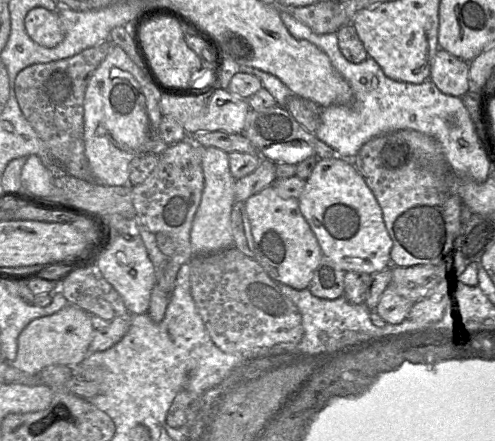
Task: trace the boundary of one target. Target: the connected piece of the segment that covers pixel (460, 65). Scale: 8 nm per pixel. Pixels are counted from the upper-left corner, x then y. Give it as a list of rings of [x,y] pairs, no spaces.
[[[438,49],[430,70],[430,81],[444,94],[463,97],[469,91],[469,63]]]

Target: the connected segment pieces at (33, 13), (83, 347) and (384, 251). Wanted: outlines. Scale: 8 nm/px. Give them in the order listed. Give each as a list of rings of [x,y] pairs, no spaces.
[[[43,7],[32,8],[26,14],[24,24],[27,34],[40,46],[53,48],[64,39],[56,11],[49,11]]]
[[[67,305],[58,312],[32,320],[20,333],[16,359],[12,367],[27,375],[38,375],[52,365],[73,367],[89,354],[94,328],[88,313],[77,306]]]
[[[339,156],[319,159],[306,179],[298,203],[322,254],[340,269],[371,275],[391,266],[392,240],[381,207],[353,163]]]

